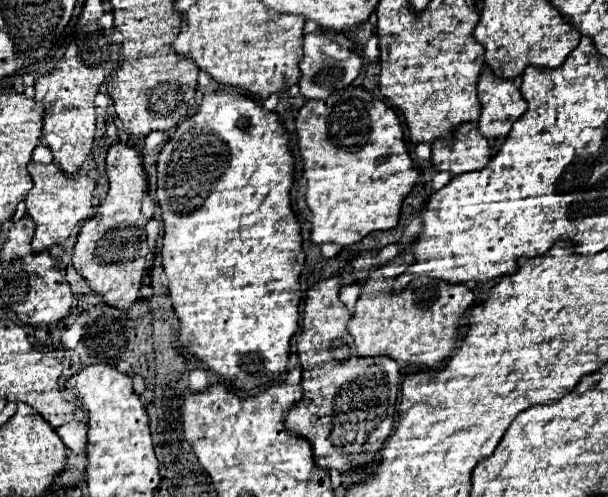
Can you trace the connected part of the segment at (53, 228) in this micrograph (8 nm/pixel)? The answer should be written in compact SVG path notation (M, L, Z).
M29 163L29 175L33 179L33 189L25 197L27 213L35 221L35 237L31 241L33 251L41 253L45 249L51 249L53 245L61 245L67 241L67 237L73 233L73 229L87 221L93 215L93 189L95 179L83 177L83 175L65 175L57 165L41 165L41 163Z

